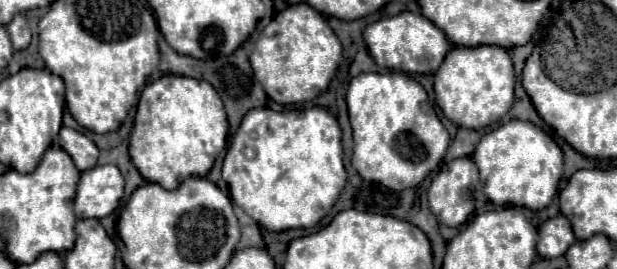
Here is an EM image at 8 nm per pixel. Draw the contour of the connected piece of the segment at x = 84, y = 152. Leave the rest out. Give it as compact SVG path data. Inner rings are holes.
M63 127L59 133L59 139L61 139L61 147L71 155L71 159L75 161L75 167L79 171L93 169L97 165L99 149L87 135L83 135L75 129Z

